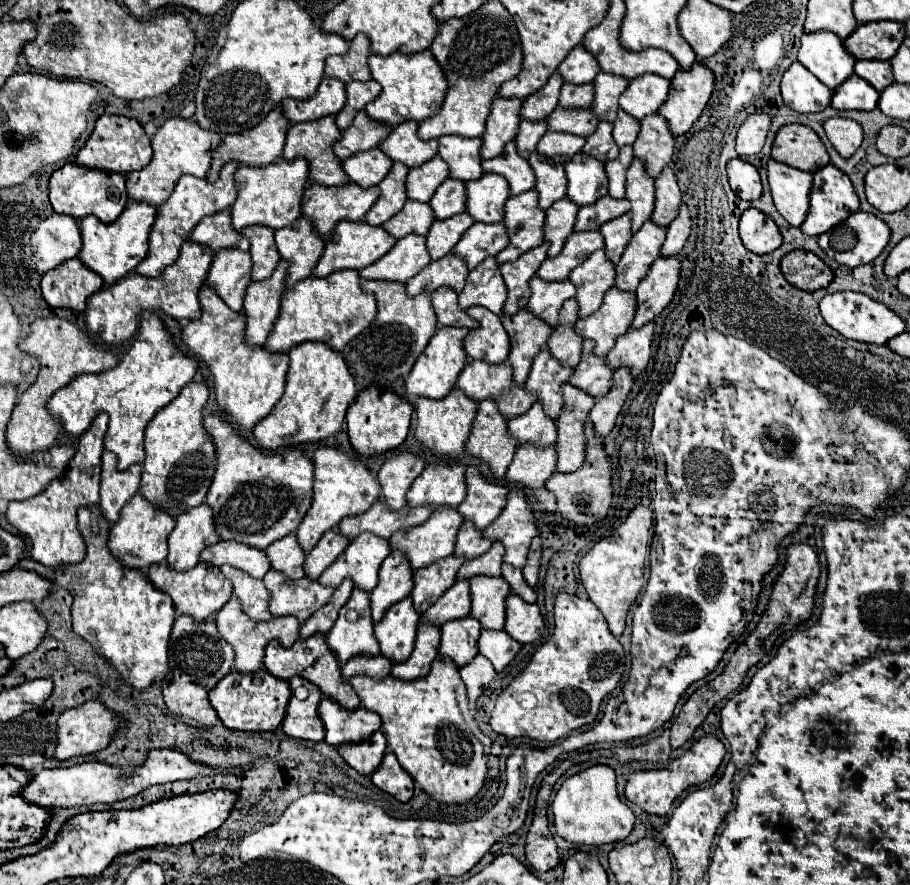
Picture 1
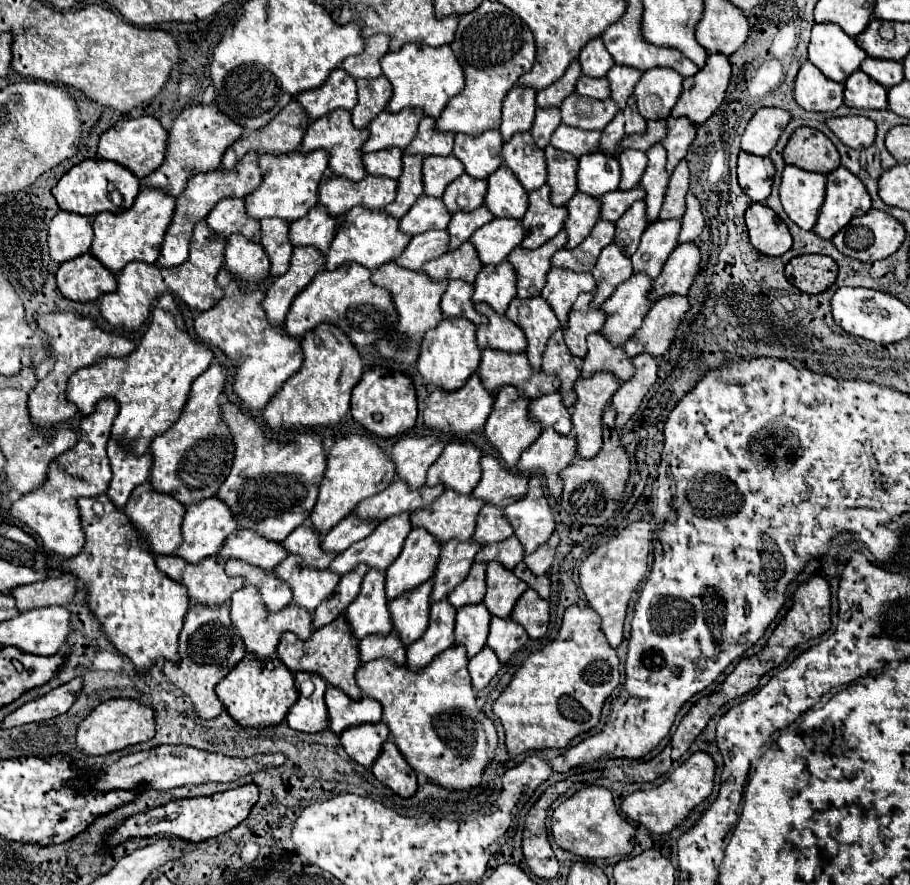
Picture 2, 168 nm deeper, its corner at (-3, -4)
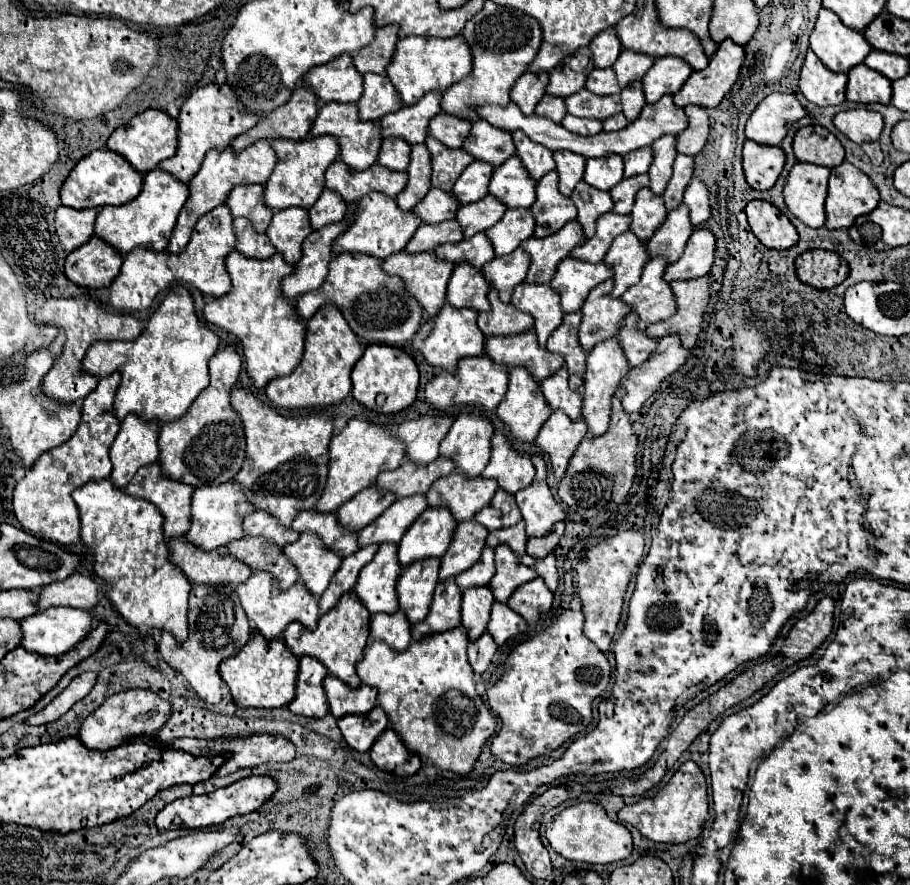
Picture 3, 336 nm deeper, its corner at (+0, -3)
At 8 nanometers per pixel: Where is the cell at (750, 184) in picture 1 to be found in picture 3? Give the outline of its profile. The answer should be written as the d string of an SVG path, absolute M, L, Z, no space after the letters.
M751 139L743 145L743 169L745 179L753 189L771 189L785 167L785 155L781 147L763 147L759 143L751 143Z

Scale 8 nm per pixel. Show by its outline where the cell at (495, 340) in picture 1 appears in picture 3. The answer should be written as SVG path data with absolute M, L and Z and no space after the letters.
M489 291L491 309L479 313L479 329L485 337L491 335L515 335L533 327L531 315L515 309L511 303L503 303L497 291Z

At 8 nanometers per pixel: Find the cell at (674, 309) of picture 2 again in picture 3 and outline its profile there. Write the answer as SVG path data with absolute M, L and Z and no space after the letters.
M711 277L673 281L671 289L677 297L677 313L671 321L661 321L647 327L647 333L653 337L663 337L667 333L677 333L683 347L693 349L703 325L703 313L711 299Z

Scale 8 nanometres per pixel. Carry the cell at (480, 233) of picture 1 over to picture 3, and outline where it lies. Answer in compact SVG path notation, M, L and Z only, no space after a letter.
M517 207L509 209L503 215L503 219L487 231L487 237L495 247L495 255L501 257L515 251L521 241L533 235L533 231L535 231L535 219L531 215L531 209Z

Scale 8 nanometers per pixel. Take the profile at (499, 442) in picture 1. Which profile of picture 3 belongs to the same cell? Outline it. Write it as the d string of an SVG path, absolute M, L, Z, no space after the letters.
M525 367L509 371L509 389L497 407L497 415L509 427L515 441L533 441L551 415L539 383L527 375Z

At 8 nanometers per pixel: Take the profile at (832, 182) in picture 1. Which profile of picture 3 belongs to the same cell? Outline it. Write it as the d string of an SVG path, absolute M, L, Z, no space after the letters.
M843 161L841 165L831 169L829 177L829 195L825 203L827 211L827 229L841 229L851 227L851 223L861 217L869 215L881 197L877 187L871 179L859 171L855 165Z

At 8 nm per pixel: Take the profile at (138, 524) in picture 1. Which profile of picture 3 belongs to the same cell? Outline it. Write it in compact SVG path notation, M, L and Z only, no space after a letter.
M159 463L141 467L135 473L135 479L125 487L127 495L147 499L155 503L165 517L165 535L183 537L187 527L191 527L191 495L193 487L167 479Z

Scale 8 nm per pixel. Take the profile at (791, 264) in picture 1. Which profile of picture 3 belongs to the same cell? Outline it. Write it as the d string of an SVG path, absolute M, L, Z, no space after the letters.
M811 249L801 253L795 267L797 277L815 289L831 289L849 275L847 261L827 249Z

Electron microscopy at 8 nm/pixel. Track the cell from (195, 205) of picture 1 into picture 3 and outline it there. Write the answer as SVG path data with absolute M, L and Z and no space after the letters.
M261 139L261 141L255 141L253 145L249 145L247 149L243 149L241 153L235 153L231 147L219 151L219 149L211 149L205 159L203 159L203 165L199 169L199 173L189 181L189 191L191 191L191 197L189 201L185 203L181 215L179 215L179 221L175 225L175 231L173 231L173 237L169 241L169 247L167 251L171 253L181 253L189 239L191 239L191 231L195 227L195 223L201 219L203 213L215 209L217 205L223 205L227 201L227 195L231 193L231 187L235 185L249 185L249 183L265 183L273 171L277 163L277 155L275 155L275 149L271 147L271 141L269 139Z

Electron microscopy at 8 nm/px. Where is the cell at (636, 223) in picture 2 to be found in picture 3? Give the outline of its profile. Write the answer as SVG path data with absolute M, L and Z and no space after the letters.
M643 187L635 197L635 207L631 213L631 231L645 243L649 237L653 237L653 231L657 231L659 225L663 225L665 215L667 209L663 205L663 197L655 195L649 187Z

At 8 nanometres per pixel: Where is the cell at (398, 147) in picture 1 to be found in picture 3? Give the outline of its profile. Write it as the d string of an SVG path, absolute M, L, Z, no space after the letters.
M439 113L429 127L429 137L439 139L447 147L461 147L463 139L471 131L469 119L455 119L455 115Z

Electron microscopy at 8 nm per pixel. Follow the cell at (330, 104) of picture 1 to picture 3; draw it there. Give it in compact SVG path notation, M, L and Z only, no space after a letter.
M343 53L325 65L313 67L305 75L303 85L311 87L323 103L355 103L363 95L363 75L355 71L349 53Z

